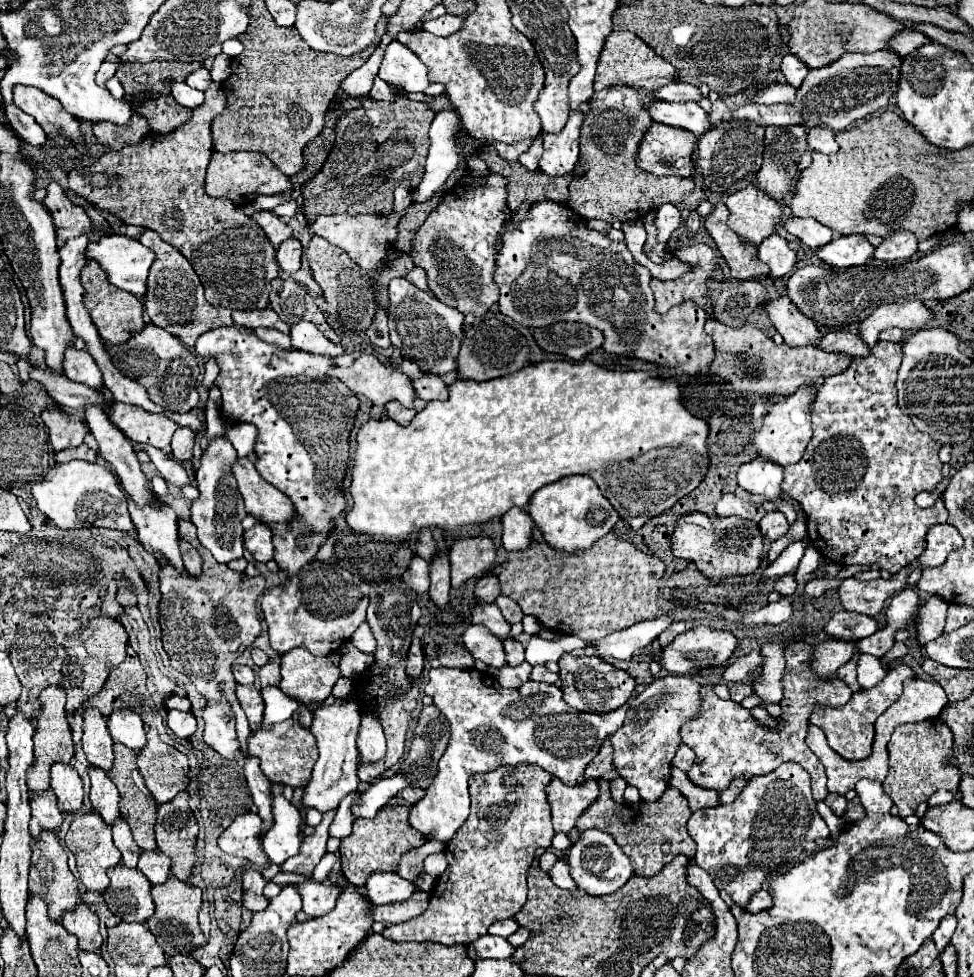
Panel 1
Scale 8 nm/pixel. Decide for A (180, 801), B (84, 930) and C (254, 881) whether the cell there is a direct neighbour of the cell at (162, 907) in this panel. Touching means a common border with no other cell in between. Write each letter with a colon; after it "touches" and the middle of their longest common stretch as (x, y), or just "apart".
A: touches (177, 878)
B: apart
C: apart

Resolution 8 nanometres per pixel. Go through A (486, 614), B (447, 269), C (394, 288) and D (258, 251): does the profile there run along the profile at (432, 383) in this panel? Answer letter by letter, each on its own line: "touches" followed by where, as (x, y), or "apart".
A: apart
B: apart
C: touches (432, 373)
D: apart

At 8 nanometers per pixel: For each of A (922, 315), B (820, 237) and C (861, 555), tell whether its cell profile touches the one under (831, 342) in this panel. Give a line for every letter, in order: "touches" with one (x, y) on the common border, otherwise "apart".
A: touches (863, 341)
B: apart
C: touches (864, 356)

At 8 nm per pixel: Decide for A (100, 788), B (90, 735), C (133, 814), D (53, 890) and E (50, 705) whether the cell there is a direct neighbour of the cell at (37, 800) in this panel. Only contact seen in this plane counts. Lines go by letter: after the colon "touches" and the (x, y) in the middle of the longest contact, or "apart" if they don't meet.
A: apart
B: apart
C: apart
D: touches (42, 832)
E: touches (39, 791)

